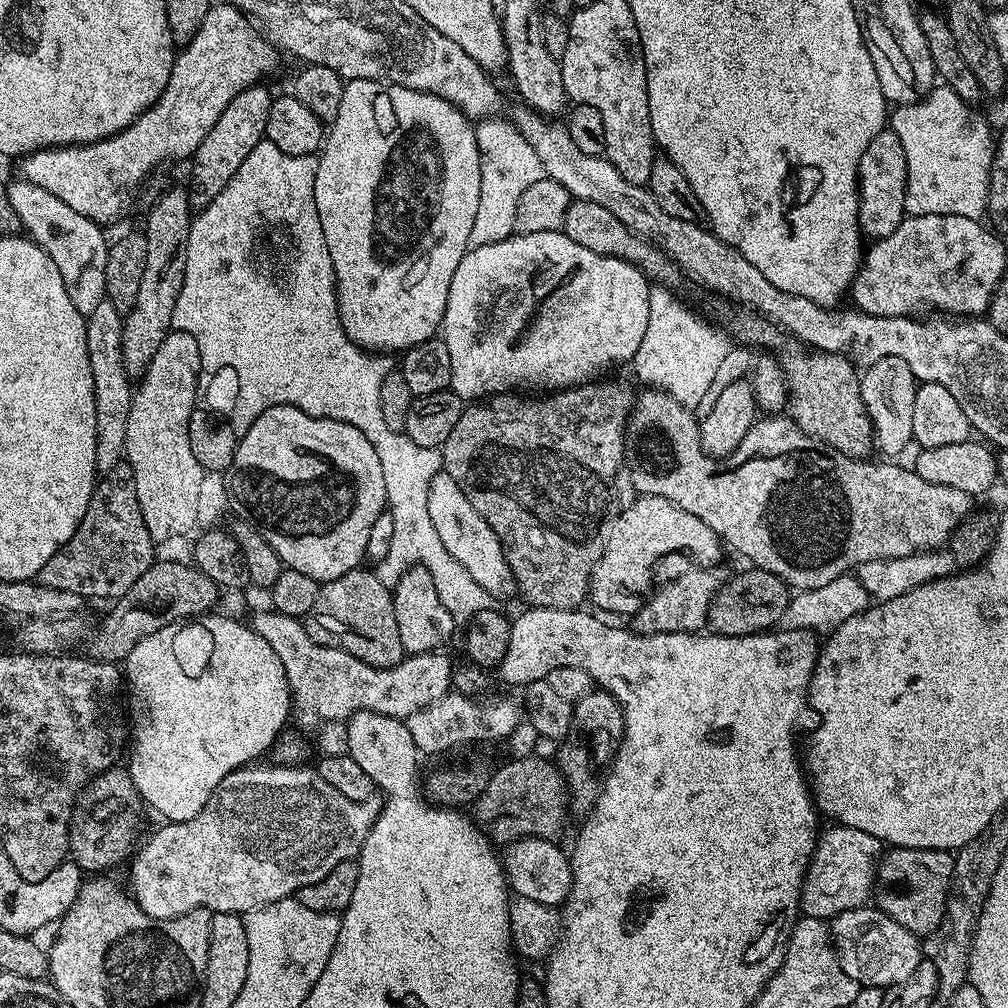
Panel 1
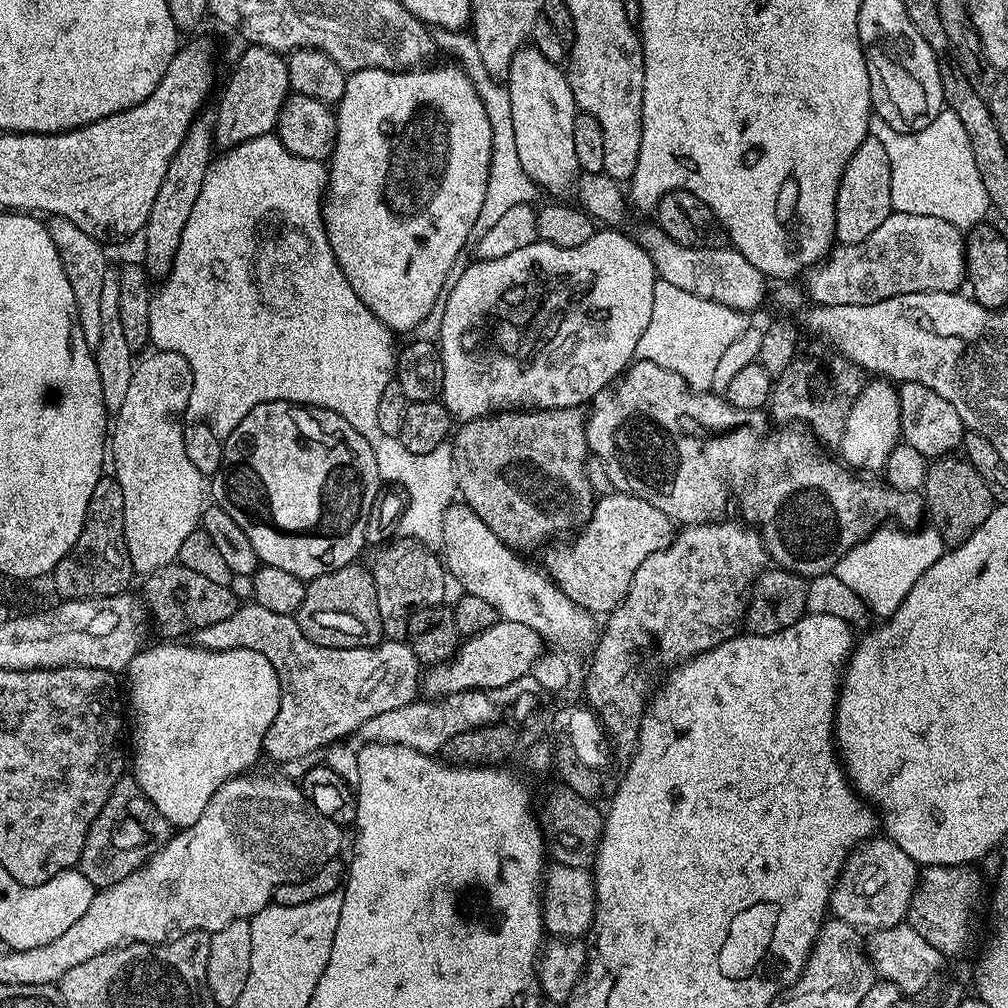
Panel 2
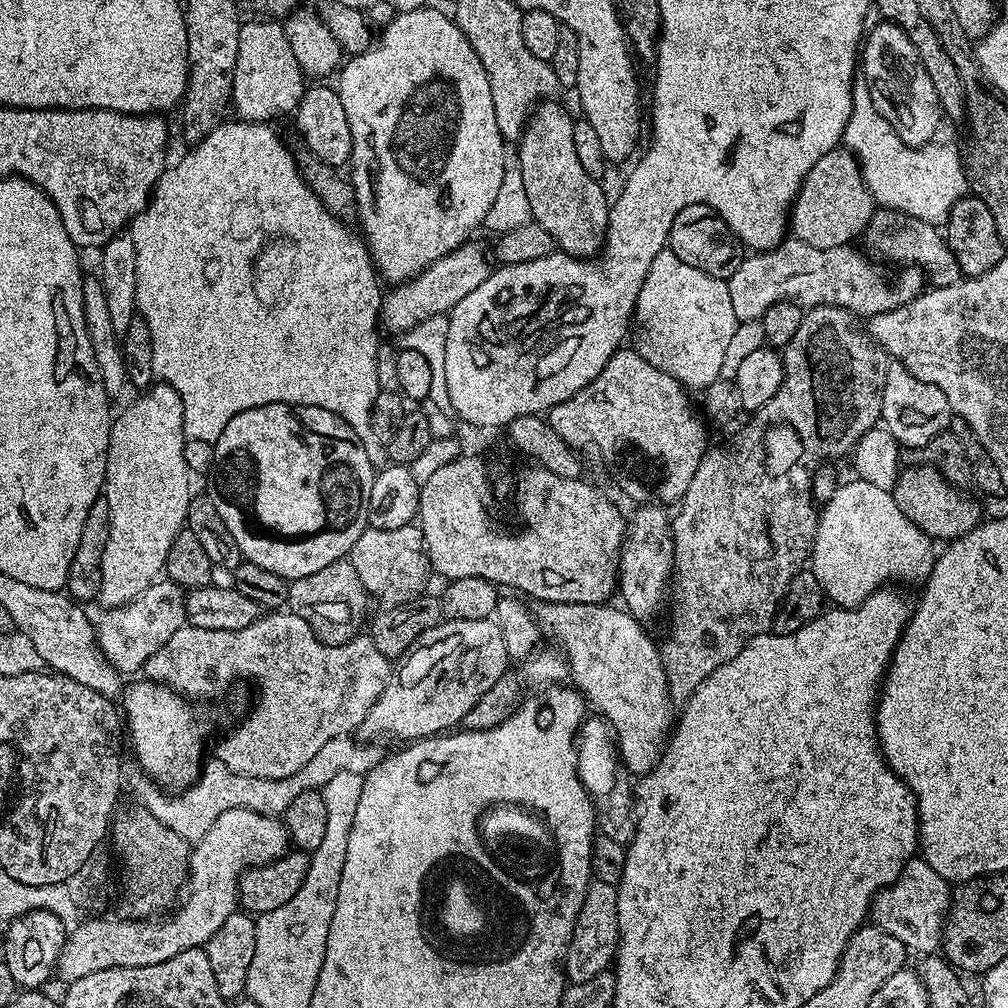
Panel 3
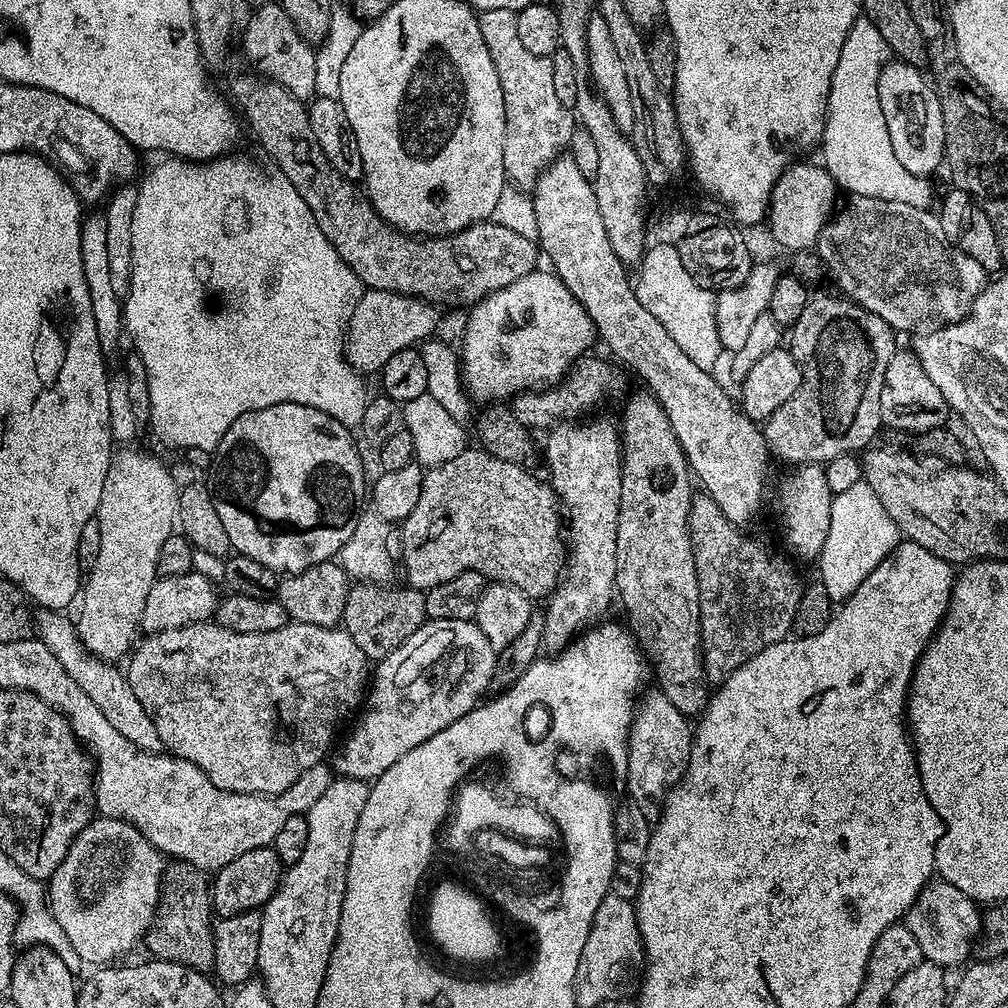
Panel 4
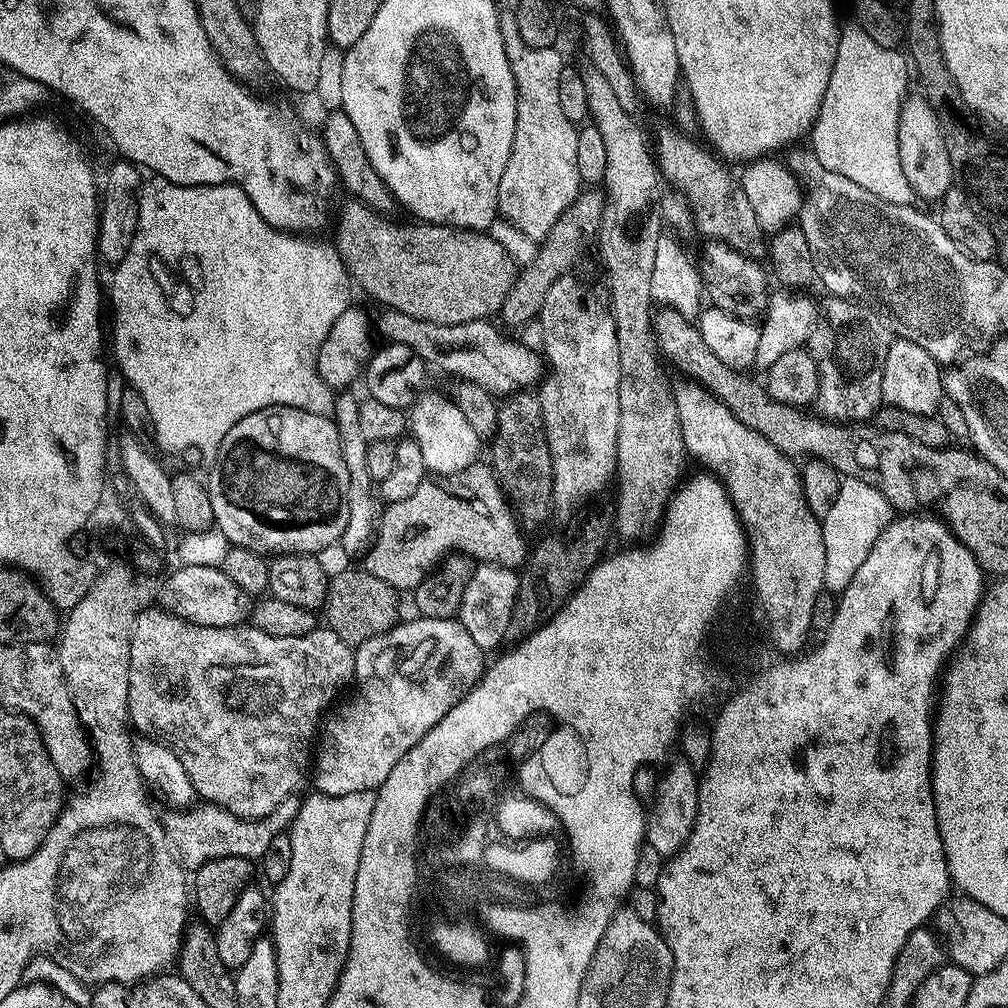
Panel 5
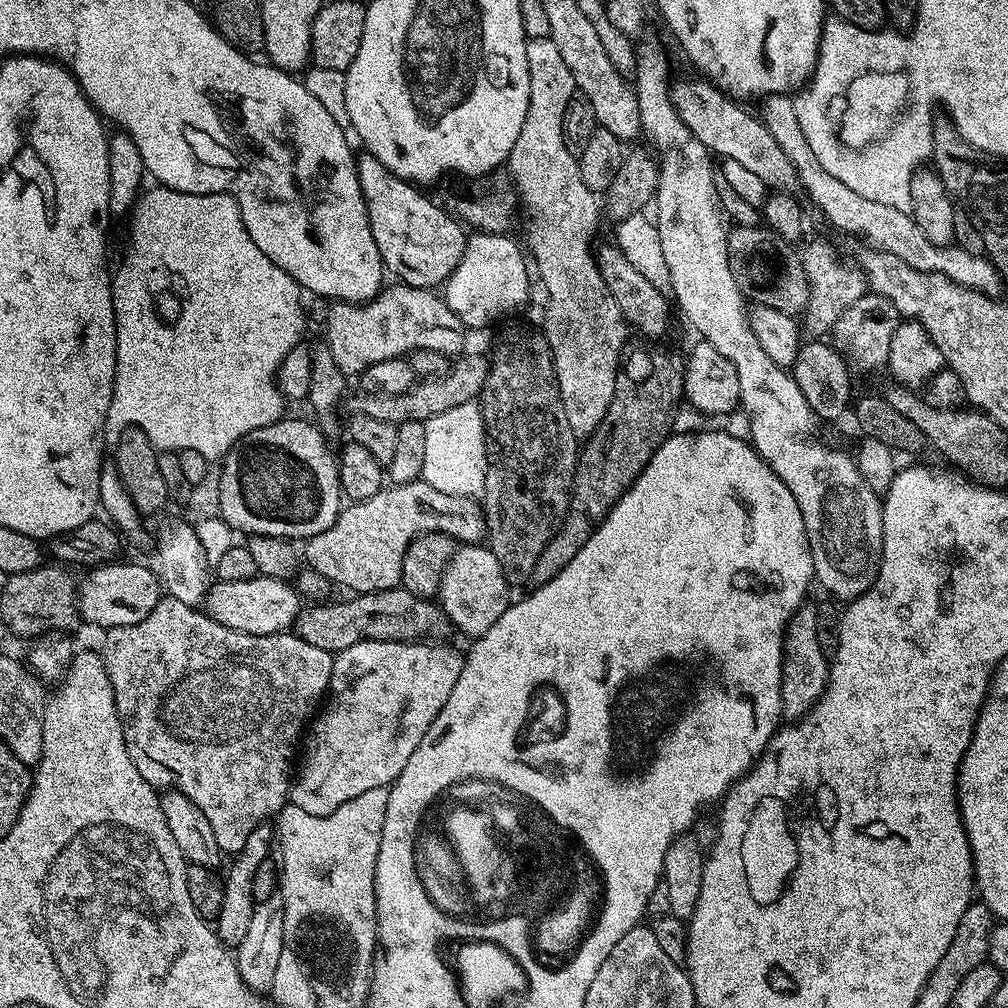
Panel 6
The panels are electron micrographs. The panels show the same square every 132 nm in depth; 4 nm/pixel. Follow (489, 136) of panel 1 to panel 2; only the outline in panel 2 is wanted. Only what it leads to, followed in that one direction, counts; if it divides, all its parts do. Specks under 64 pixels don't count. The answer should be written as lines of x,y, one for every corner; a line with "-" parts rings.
441,31
438,44
449,48
455,59
459,61
465,72
476,86
476,93
482,98
482,106
486,108
486,118
490,120
492,135
492,157
488,167
488,185
486,186
486,202
482,202
482,210
478,210
478,222
474,222
472,236
479,238
502,219
510,206
518,206
529,199
528,191
533,191
534,185
529,180
526,170
522,170
522,161
518,158
518,145
514,142
514,110
510,110
510,94
507,87
499,79
493,78
482,66
482,58
478,54
478,46
471,35
463,31

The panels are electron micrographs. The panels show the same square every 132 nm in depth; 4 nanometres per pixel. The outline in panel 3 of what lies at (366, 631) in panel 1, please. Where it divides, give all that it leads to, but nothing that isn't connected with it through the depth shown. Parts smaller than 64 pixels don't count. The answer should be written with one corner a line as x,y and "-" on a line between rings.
345,558
330,562
330,566
317,570
306,578
291,581
286,608
287,611
298,614
298,618
302,618
302,622
314,630
321,644
345,644
347,640
361,635
369,615
368,604
370,605
370,597
362,586
362,578
358,578
358,570
354,570
351,559

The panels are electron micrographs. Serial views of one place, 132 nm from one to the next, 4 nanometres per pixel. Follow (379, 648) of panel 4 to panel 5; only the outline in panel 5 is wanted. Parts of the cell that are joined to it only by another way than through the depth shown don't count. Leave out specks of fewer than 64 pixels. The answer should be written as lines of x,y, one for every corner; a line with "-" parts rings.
362,568
342,570
329,577
322,612
326,614
325,623
346,643
358,646
364,641
388,632
399,621
397,593
387,587
380,578
375,578

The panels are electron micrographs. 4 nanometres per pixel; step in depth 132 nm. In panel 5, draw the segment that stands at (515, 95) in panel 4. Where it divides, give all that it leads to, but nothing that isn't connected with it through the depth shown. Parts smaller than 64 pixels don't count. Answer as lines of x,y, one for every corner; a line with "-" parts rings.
501,11
500,29
506,58
510,58
510,70
514,70
516,125
512,157
498,182
496,211
501,221
509,220
522,235
541,242
582,190
578,174
578,128
562,114
558,102
558,81
566,60
559,47
526,46
518,31
515,11

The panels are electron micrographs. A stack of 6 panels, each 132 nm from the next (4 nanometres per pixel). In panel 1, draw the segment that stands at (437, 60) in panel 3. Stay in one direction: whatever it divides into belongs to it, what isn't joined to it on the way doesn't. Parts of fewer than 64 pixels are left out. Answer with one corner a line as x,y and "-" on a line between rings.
350,80
345,83
342,90
342,110
338,110
338,118
330,121
330,127
326,132
326,139
322,145
322,151
318,156
316,166
316,177
314,178
314,202
318,210
318,218
322,222
322,234
326,238
326,250
330,250
330,262
334,266
336,275
336,297
338,298
338,310
342,318
342,326
346,330
348,338
373,354
400,354
405,350
433,339
437,335
438,329
444,322
444,311
446,310
446,298
450,294
450,278
454,278
454,270
458,270
458,262
462,262
465,252
468,251
468,239
470,230
474,230
474,214
478,214
478,194
480,193
480,151
476,141
476,130
473,121
459,112
457,108
446,98
435,96
429,92
419,92
403,88
397,84
386,84
383,80

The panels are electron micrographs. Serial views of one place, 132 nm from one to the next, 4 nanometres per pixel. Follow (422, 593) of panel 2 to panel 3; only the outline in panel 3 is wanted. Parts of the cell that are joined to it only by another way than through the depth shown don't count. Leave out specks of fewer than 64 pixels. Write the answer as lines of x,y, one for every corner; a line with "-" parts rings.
371,526
364,529
364,533
354,542
350,559
354,570
358,570
358,578
362,578
362,586
368,591
373,601
381,600
381,605
397,606
416,600
425,590
424,583
430,577
428,556
424,553
424,539
419,527
409,526
398,530
378,530

